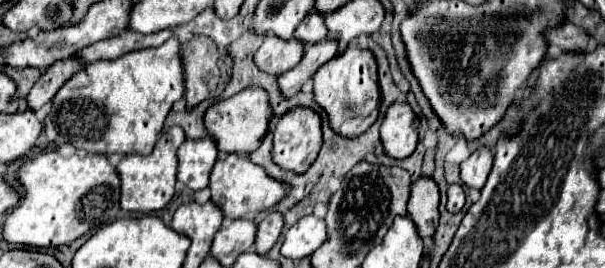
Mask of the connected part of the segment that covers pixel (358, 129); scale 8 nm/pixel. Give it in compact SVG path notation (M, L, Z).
M350 46L346 54L340 54L322 66L312 82L314 82L314 102L328 114L330 128L342 138L356 138L364 134L378 118L380 110L380 86L378 86L378 70L370 50L360 50Z

